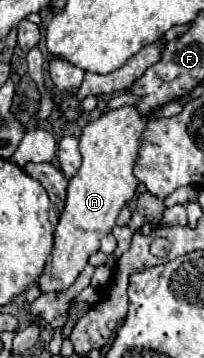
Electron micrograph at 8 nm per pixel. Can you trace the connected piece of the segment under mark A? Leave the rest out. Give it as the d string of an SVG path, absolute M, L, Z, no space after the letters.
M169 101L167 105L149 113L141 113L133 105L123 105L119 109L105 111L101 117L97 117L83 129L83 163L67 187L67 203L55 229L55 247L49 271L39 277L39 287L43 293L67 289L87 265L89 255L99 251L101 237L111 233L117 213L121 211L121 207L127 205L127 201L131 201L137 191L139 181L133 175L133 167L139 157L139 141L147 123L159 117L173 117L181 109L183 107L177 101Z

